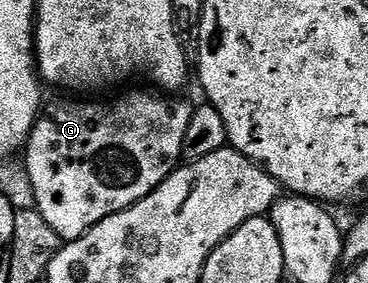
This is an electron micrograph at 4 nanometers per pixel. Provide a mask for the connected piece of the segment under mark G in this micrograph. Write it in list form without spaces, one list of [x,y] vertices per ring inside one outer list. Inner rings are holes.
[[[157,91],[149,92],[153,93],[129,93],[126,97],[121,97],[118,101],[111,102],[110,105],[84,105],[81,101],[65,101],[62,105],[51,106],[49,113],[47,109],[47,111],[38,116],[37,124],[34,125],[33,130],[29,133],[29,140],[25,143],[23,164],[27,175],[31,179],[31,187],[35,191],[37,213],[43,215],[43,219],[47,219],[51,231],[55,231],[55,235],[59,235],[62,242],[68,243],[79,239],[88,229],[95,227],[103,219],[107,219],[111,215],[115,215],[119,211],[139,203],[147,195],[151,195],[151,191],[155,191],[155,187],[163,184],[171,176],[173,170],[178,168],[179,162],[182,160],[183,143],[187,139],[187,123],[191,123],[194,106],[192,104],[188,105],[185,101],[177,101],[172,109],[169,106],[168,99],[165,98],[168,96]]]

